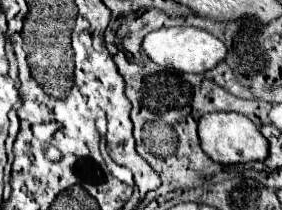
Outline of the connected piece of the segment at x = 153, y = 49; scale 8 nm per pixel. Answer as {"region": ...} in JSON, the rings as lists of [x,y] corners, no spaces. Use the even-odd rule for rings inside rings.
{"region":[[[164,27],[164,29],[152,31],[144,37],[142,47],[154,63],[182,71],[182,73],[206,73],[214,69],[226,57],[226,51],[228,51],[218,37],[198,27]]]}

